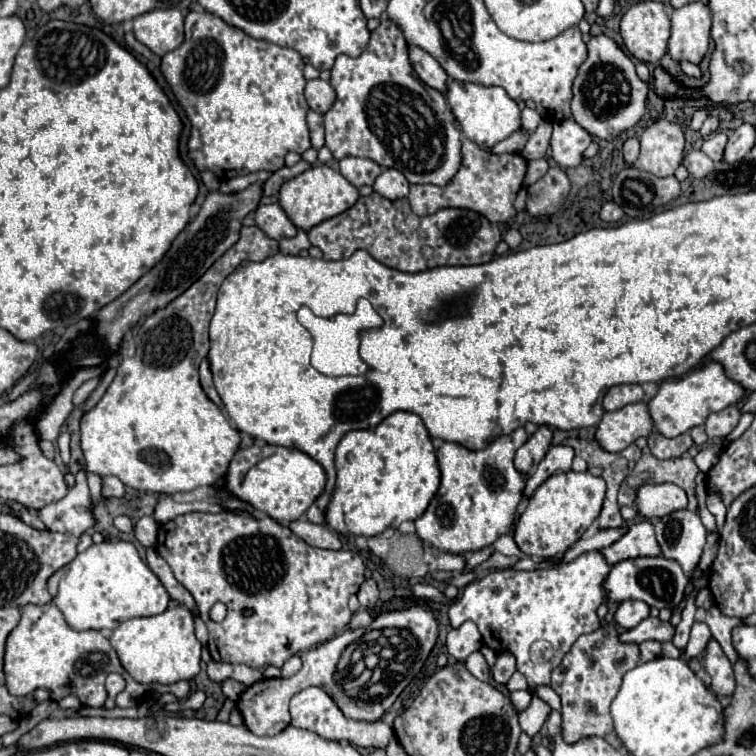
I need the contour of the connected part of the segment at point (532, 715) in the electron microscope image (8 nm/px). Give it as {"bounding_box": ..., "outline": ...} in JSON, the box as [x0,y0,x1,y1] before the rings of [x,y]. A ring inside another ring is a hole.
{"bounding_box":[518,695,552,737],"outline":[[[532,695],[532,701],[530,705],[524,709],[524,711],[518,711],[518,723],[520,723],[520,729],[524,733],[528,733],[530,737],[534,737],[540,727],[546,723],[546,717],[552,709],[536,695]]]}

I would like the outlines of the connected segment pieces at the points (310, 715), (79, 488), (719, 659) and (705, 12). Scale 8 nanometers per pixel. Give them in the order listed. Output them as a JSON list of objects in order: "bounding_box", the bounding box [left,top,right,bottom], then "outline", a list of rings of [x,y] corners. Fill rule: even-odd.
[{"bounding_box":[290,687,394,749],"outline":[[[308,687],[300,693],[296,693],[290,701],[290,725],[298,727],[298,729],[306,729],[312,733],[318,733],[324,739],[332,739],[332,741],[348,741],[352,745],[358,747],[378,747],[378,749],[386,749],[390,739],[394,737],[394,731],[390,725],[386,725],[384,721],[374,721],[374,723],[364,723],[364,721],[352,721],[346,719],[342,715],[342,711],[334,705],[334,701],[328,697],[326,691],[322,691],[320,687]]]},{"bounding_box":[38,471,96,537],"outline":[[[78,471],[76,485],[68,491],[68,495],[40,509],[38,517],[50,531],[70,533],[76,537],[94,527],[96,519],[92,513],[92,499],[86,485],[86,473]]]},{"bounding_box":[702,639,736,701],"outline":[[[716,639],[708,641],[708,645],[704,649],[704,655],[702,655],[702,665],[712,679],[710,689],[716,695],[716,699],[722,701],[726,697],[730,697],[736,687],[733,665]]]},{"bounding_box":[668,1,710,65],"outline":[[[696,1],[672,11],[672,35],[668,41],[668,55],[680,63],[690,61],[698,65],[710,43],[710,9]]]}]

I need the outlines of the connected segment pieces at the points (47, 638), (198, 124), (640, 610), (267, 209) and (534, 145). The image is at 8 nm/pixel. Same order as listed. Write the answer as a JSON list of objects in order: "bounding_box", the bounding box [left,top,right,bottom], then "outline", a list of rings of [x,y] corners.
[{"bounding_box":[4,603,150,707],"outline":[[[54,603],[22,607],[22,619],[6,639],[4,673],[12,695],[28,695],[34,689],[48,689],[54,701],[60,701],[66,695],[76,695],[84,707],[102,707],[106,701],[104,679],[112,671],[126,679],[126,693],[116,697],[118,707],[134,707],[150,691],[150,685],[136,683],[124,671],[116,651],[100,631],[74,631]]]},{"bounding_box":[160,11,310,181],"outline":[[[190,11],[184,25],[184,43],[162,57],[160,71],[168,81],[178,105],[192,123],[188,135],[188,157],[194,161],[196,169],[212,171],[220,181],[226,181],[238,175],[276,171],[284,167],[284,157],[288,151],[304,153],[310,147],[306,125],[306,113],[310,107],[304,99],[304,61],[298,51],[252,39],[206,11]]]},{"bounding_box":[614,601,650,629],"outline":[[[622,601],[614,613],[616,623],[622,629],[632,629],[636,627],[642,619],[646,619],[650,615],[650,607],[642,601]]]},{"bounding_box":[254,203,296,241],"outline":[[[278,203],[258,205],[258,209],[254,213],[254,221],[268,237],[272,237],[276,241],[282,237],[294,237],[296,235],[294,223],[286,217],[286,213],[282,211],[282,207]]]},{"bounding_box":[522,121,552,159],"outline":[[[542,121],[538,125],[538,129],[530,135],[526,147],[522,149],[522,157],[524,159],[542,159],[550,147],[550,133],[552,133],[552,125],[548,121]]]}]

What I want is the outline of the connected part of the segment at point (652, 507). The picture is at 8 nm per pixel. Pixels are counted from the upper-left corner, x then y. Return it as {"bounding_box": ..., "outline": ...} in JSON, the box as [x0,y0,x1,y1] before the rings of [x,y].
{"bounding_box":[636,483,686,519],"outline":[[[644,483],[636,489],[636,507],[646,519],[686,509],[686,503],[686,493],[674,483]]]}

